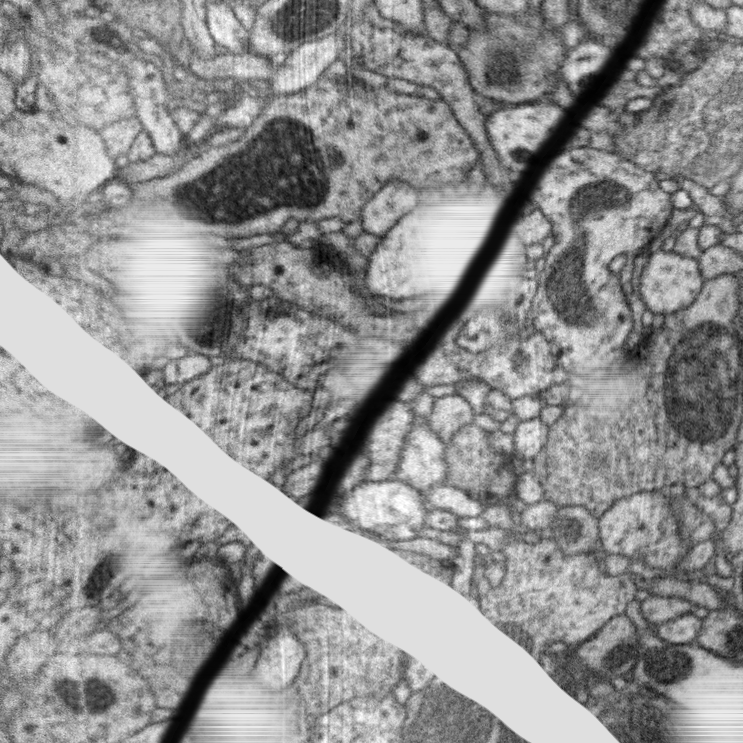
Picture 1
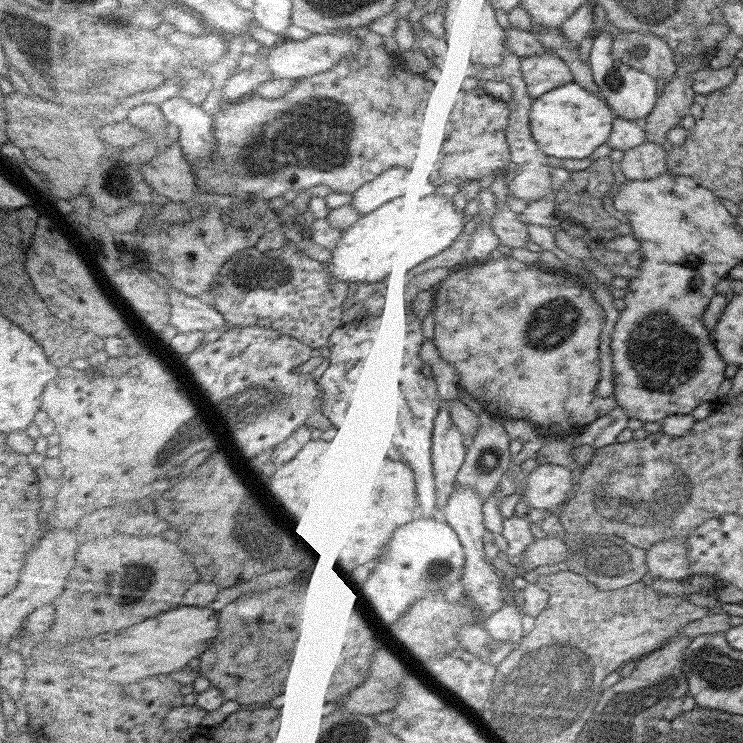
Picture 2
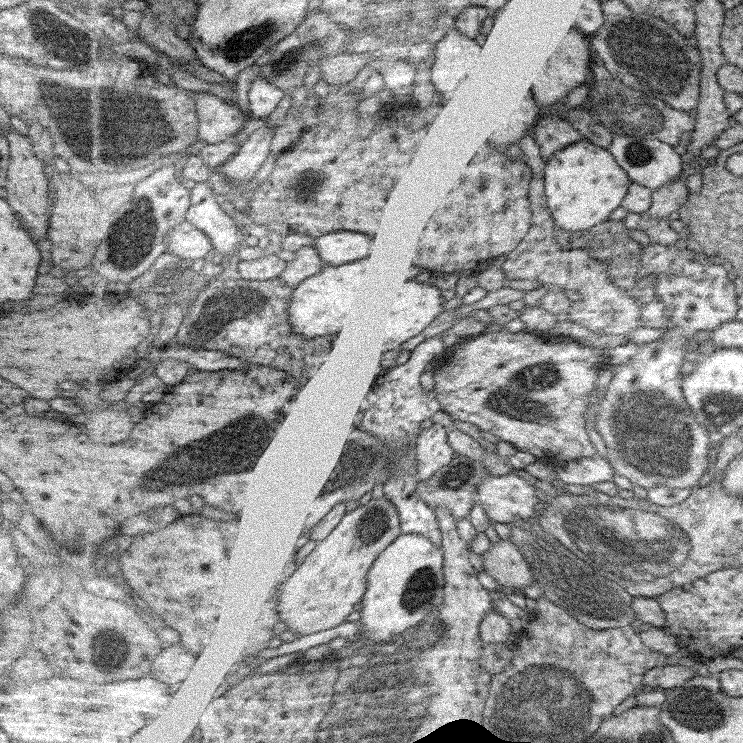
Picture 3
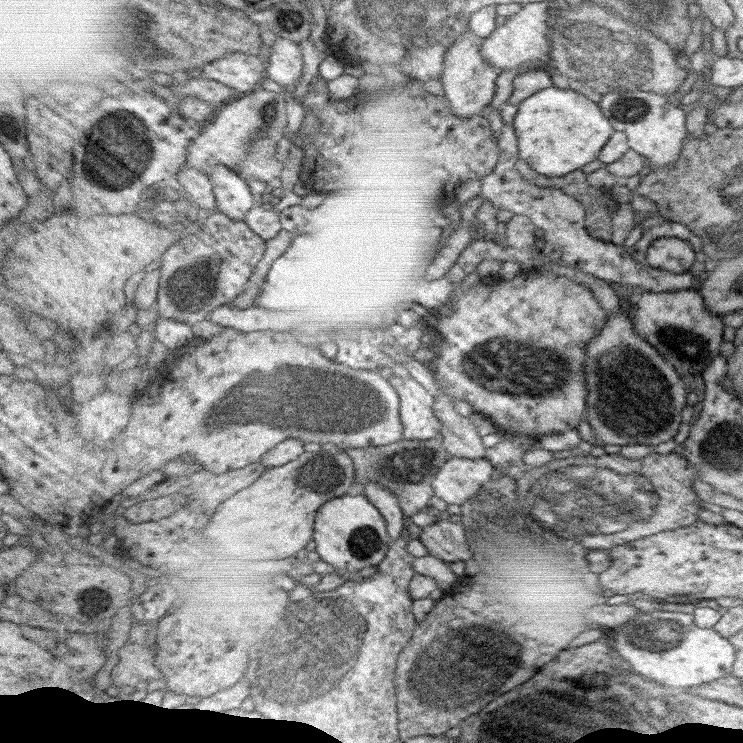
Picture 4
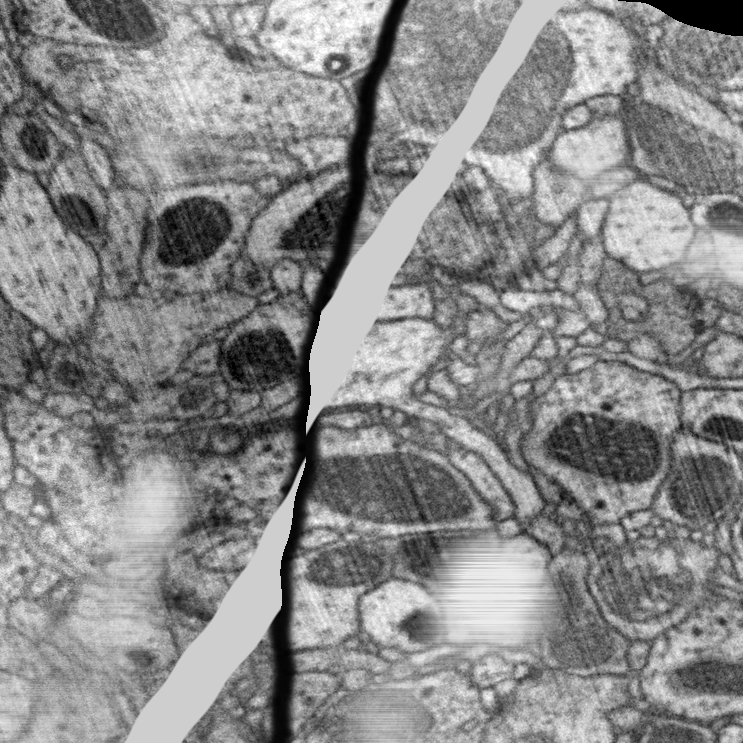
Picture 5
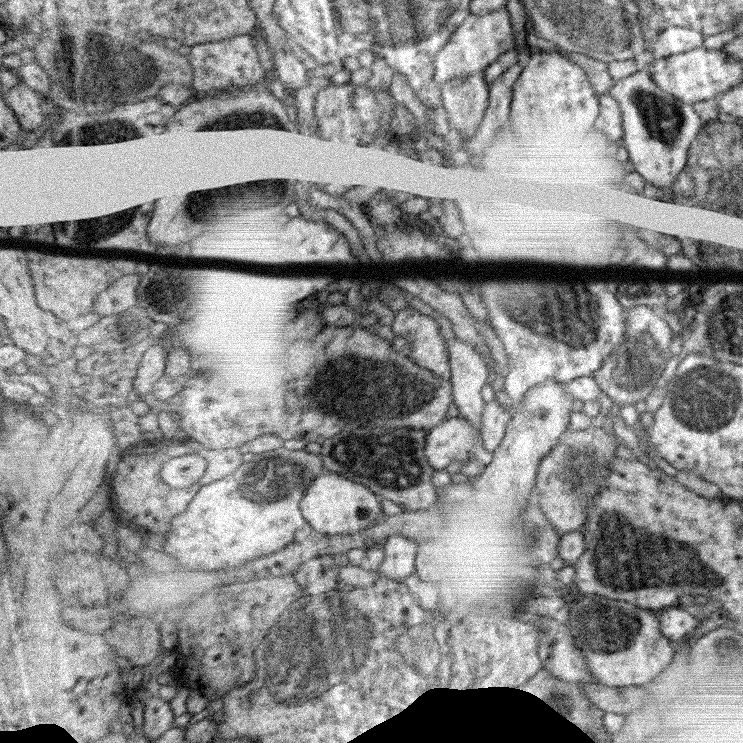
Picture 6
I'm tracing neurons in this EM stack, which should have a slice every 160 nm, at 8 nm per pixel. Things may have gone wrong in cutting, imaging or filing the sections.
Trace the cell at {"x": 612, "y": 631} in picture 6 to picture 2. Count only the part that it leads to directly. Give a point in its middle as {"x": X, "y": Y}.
{"x": 723, "y": 680}

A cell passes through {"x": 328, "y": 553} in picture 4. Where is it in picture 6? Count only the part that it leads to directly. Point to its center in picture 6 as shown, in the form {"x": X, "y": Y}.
{"x": 332, "y": 506}

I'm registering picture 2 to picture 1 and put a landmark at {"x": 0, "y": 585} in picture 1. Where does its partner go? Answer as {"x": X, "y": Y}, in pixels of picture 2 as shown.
{"x": 53, "y": 472}

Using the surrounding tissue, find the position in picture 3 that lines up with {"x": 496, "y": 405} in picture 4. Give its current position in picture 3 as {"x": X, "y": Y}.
{"x": 521, "y": 432}

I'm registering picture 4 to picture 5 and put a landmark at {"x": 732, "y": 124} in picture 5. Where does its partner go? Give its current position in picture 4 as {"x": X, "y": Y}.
{"x": 652, "y": 25}

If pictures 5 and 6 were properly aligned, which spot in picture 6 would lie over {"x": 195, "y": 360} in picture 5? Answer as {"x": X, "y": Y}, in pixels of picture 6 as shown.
{"x": 117, "y": 299}

